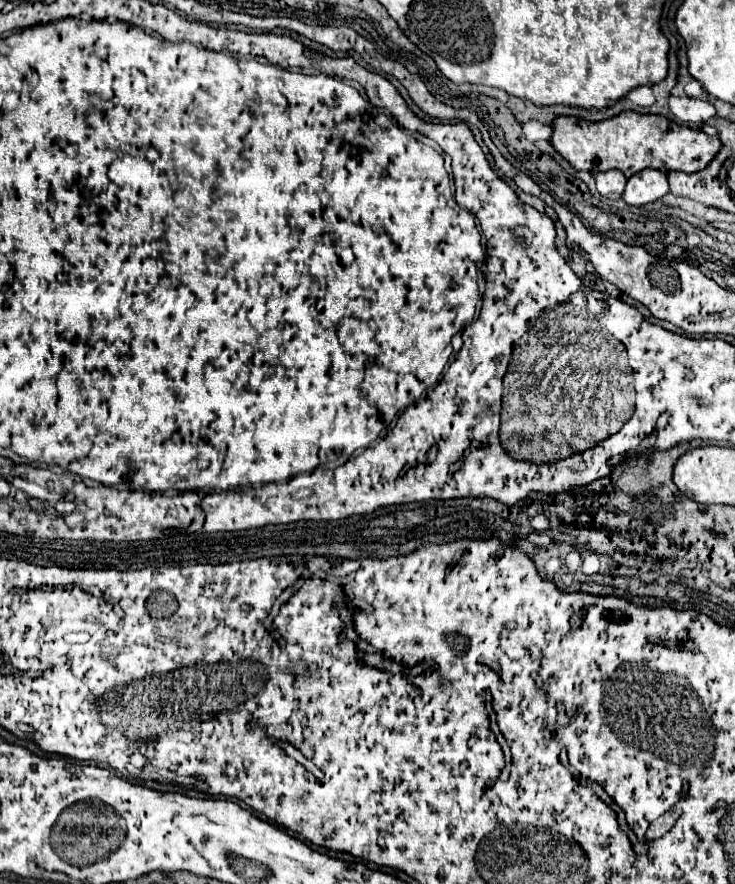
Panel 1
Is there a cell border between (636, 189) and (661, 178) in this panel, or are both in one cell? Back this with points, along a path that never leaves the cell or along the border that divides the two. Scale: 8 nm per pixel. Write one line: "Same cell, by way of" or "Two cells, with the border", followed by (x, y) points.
Same cell, by way of (653, 187)

